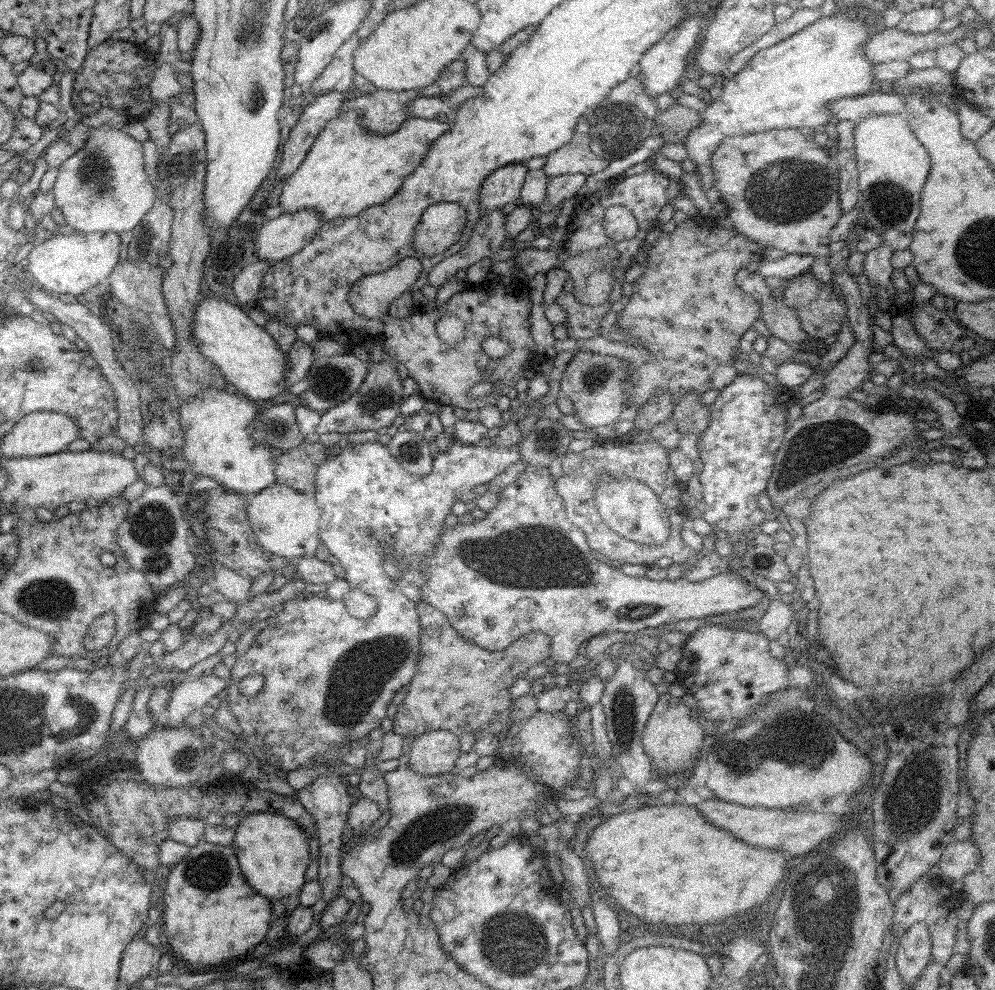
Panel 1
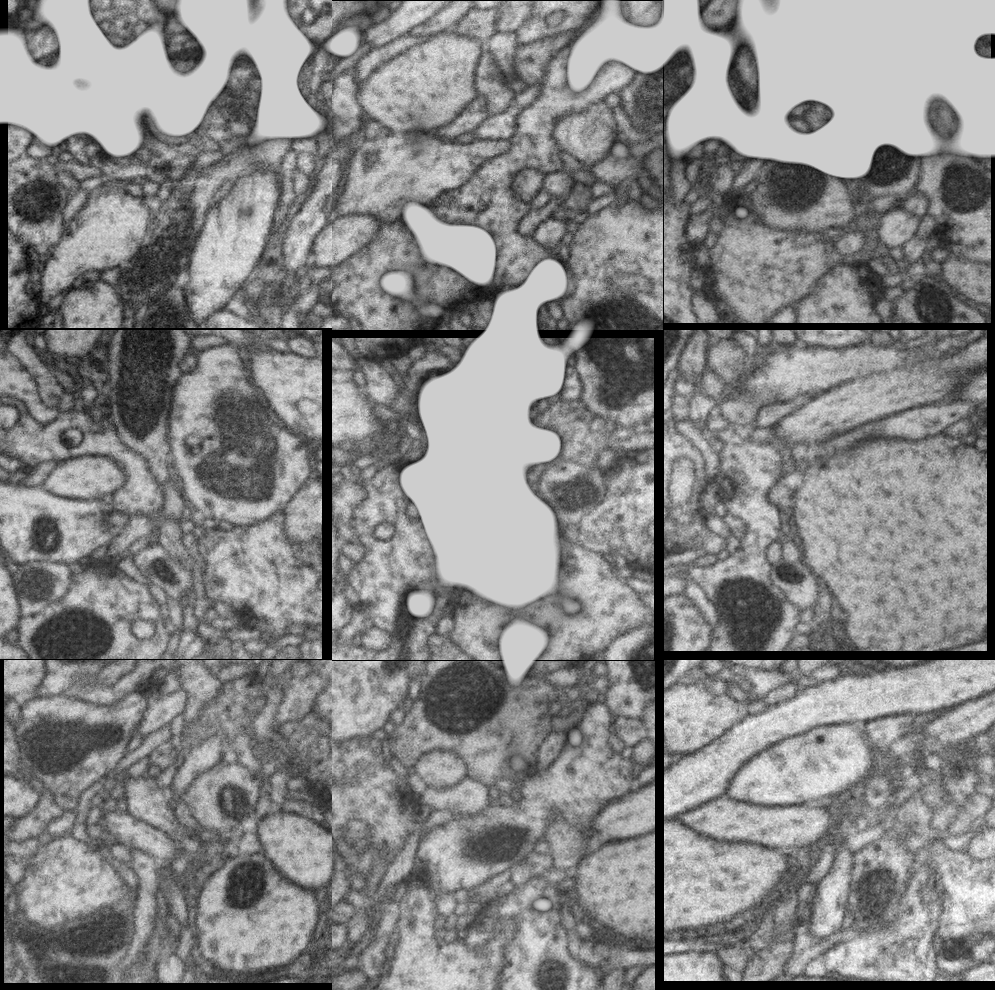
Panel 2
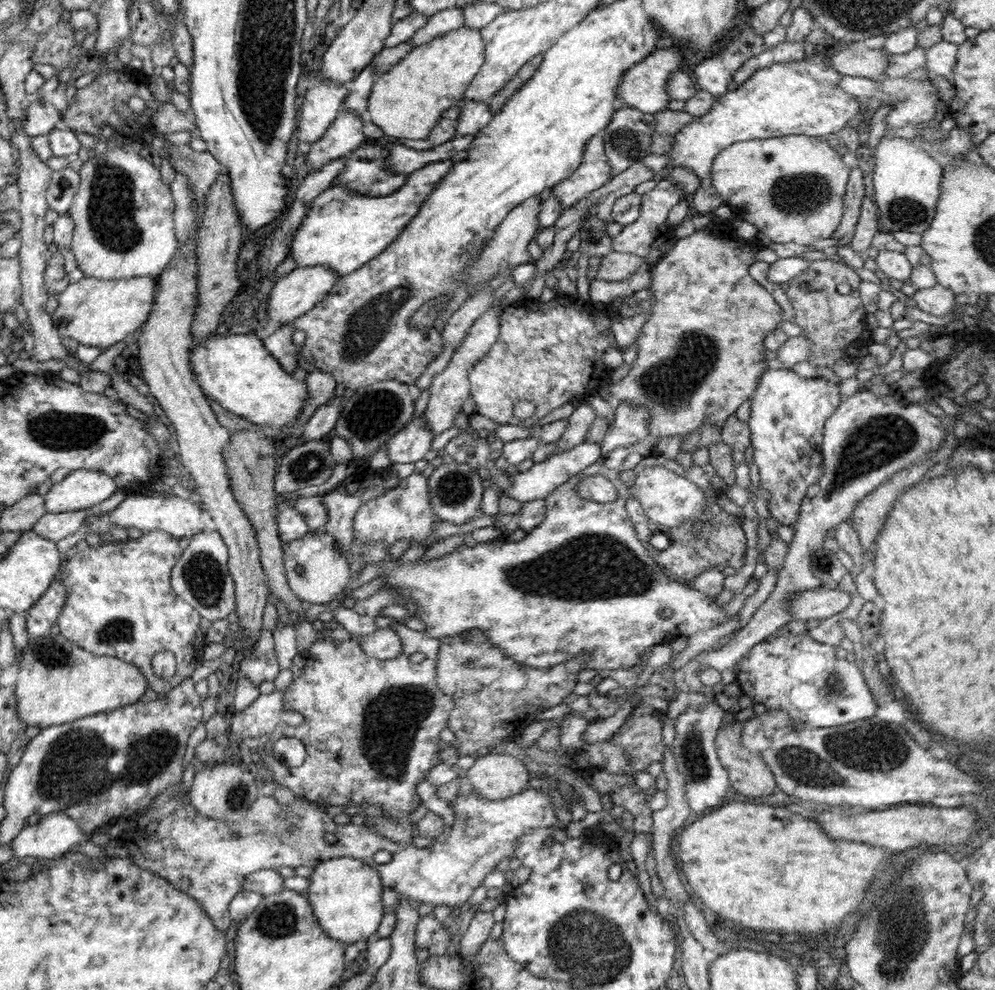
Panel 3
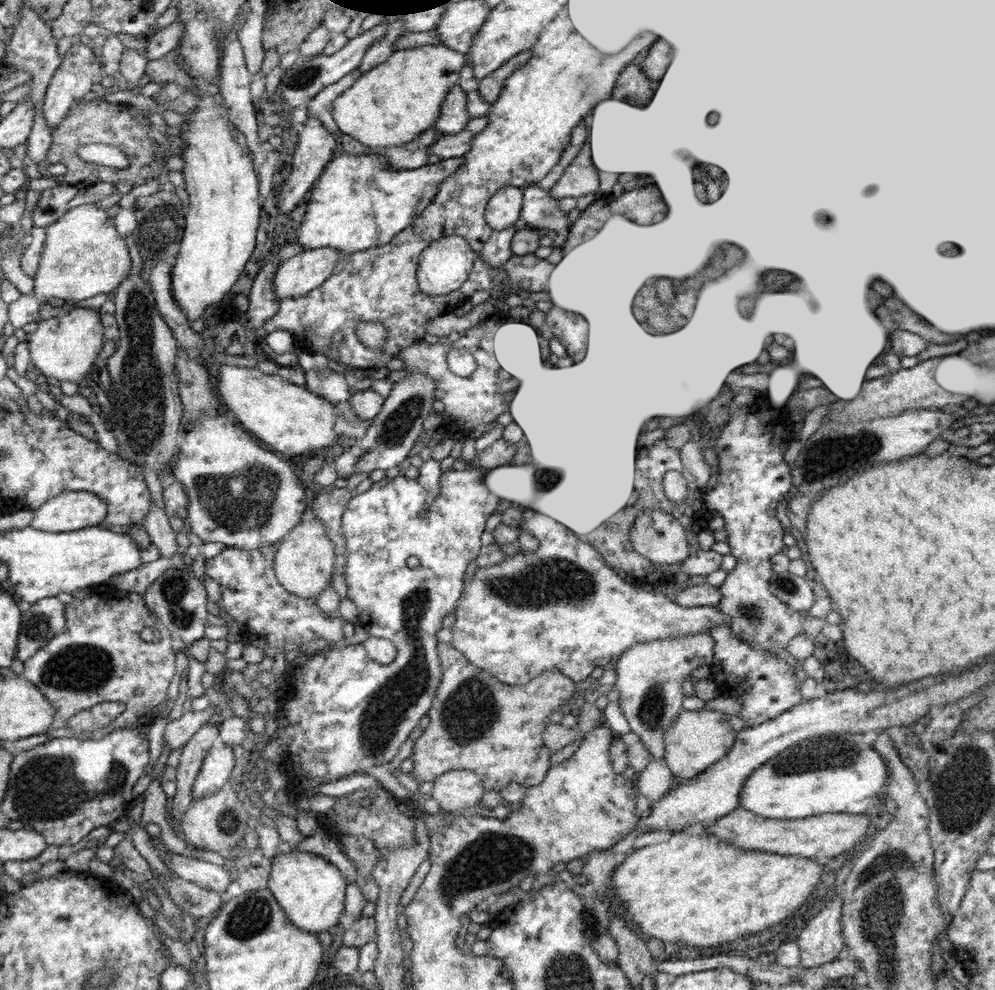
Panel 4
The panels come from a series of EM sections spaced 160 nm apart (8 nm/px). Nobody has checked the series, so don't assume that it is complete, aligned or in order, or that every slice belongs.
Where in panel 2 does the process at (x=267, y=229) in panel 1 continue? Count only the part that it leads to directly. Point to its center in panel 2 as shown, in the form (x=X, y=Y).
(x=332, y=246)

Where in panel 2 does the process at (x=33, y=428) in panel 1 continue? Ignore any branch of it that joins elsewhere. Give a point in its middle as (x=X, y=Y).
(x=89, y=477)

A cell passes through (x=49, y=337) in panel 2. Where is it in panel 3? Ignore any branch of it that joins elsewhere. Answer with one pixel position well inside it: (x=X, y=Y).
(x=97, y=313)

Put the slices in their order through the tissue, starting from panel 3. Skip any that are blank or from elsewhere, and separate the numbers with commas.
3, 1, 4, 2

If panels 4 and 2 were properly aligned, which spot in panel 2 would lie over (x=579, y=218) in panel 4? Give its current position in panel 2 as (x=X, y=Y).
(x=599, y=207)

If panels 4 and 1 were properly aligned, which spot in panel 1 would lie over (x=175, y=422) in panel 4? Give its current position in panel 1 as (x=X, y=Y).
(x=167, y=356)

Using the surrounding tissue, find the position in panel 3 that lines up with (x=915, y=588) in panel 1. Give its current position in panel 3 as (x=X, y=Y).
(x=983, y=600)

